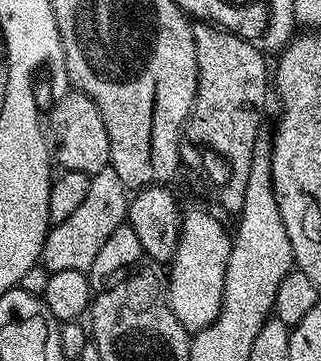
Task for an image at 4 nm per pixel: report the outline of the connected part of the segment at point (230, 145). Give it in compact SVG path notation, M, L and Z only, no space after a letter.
M207 22L192 24L194 50L198 58L198 86L192 114L184 125L180 142L180 158L183 167L189 168L200 179L208 196L224 212L239 214L242 198L246 198L246 181L250 178L250 162L254 162L254 146L262 134L260 119L264 116L264 103L270 96L270 64L264 61L257 45L241 36L235 36L224 28Z

